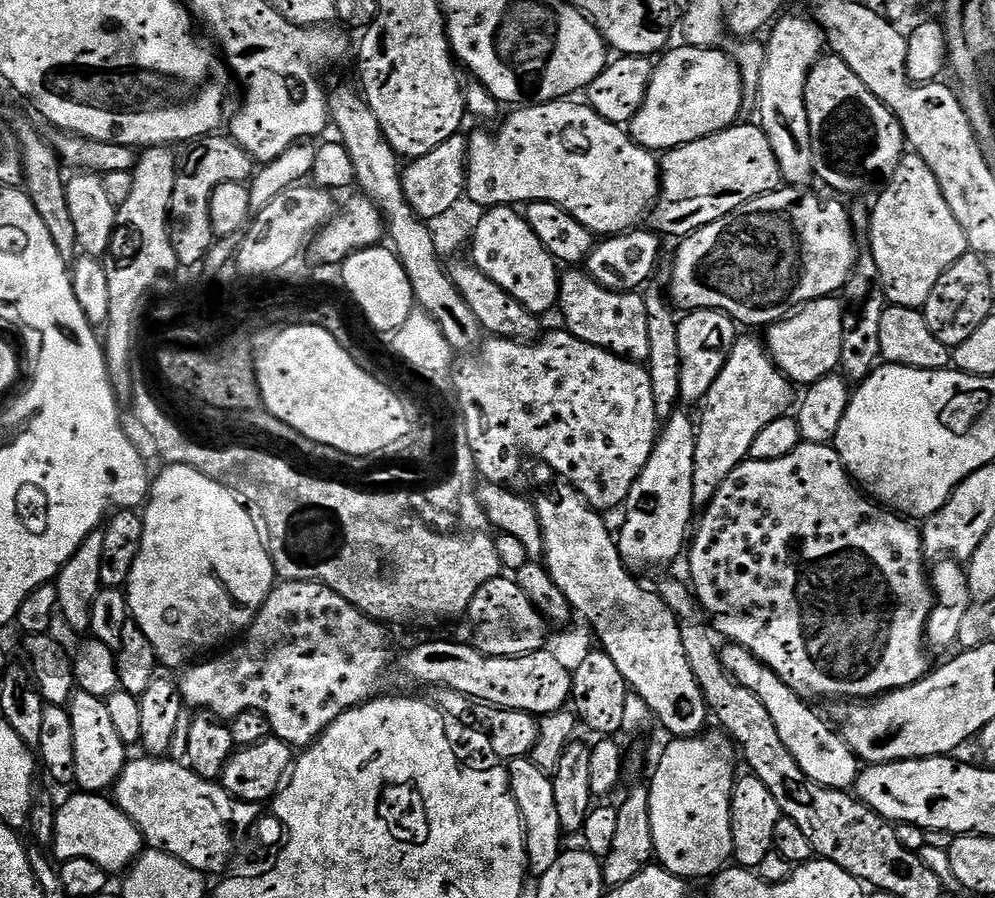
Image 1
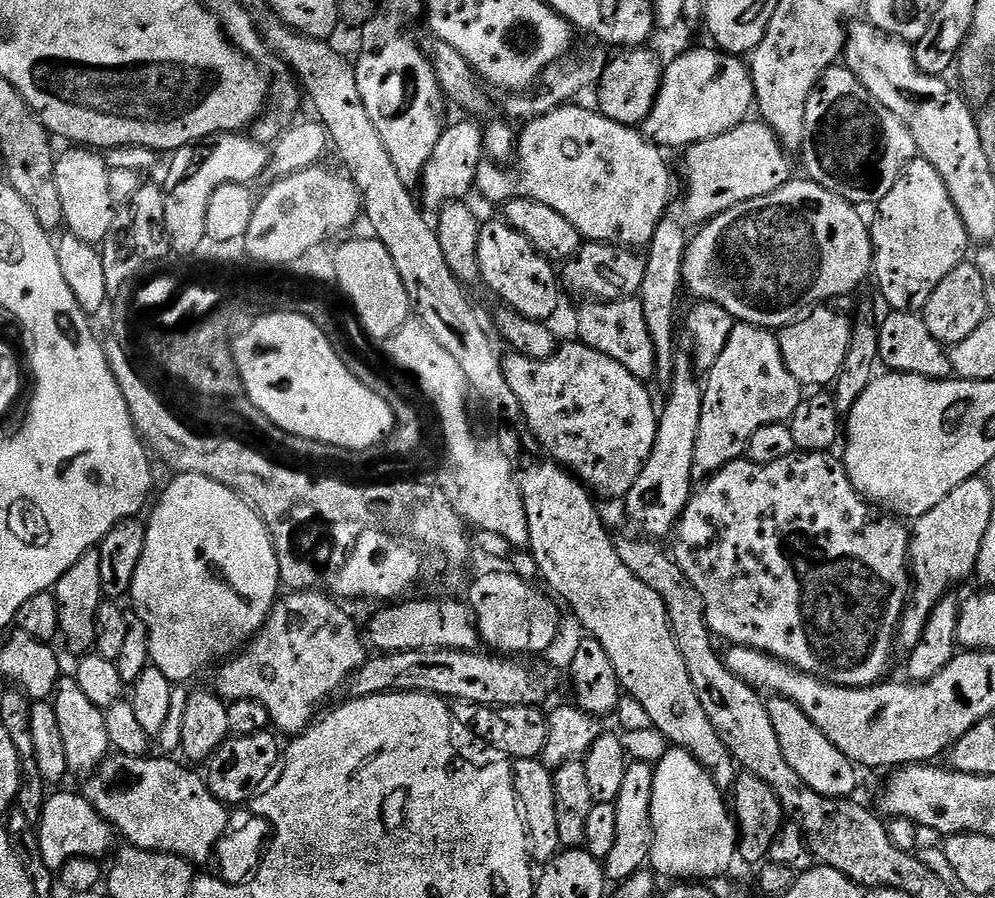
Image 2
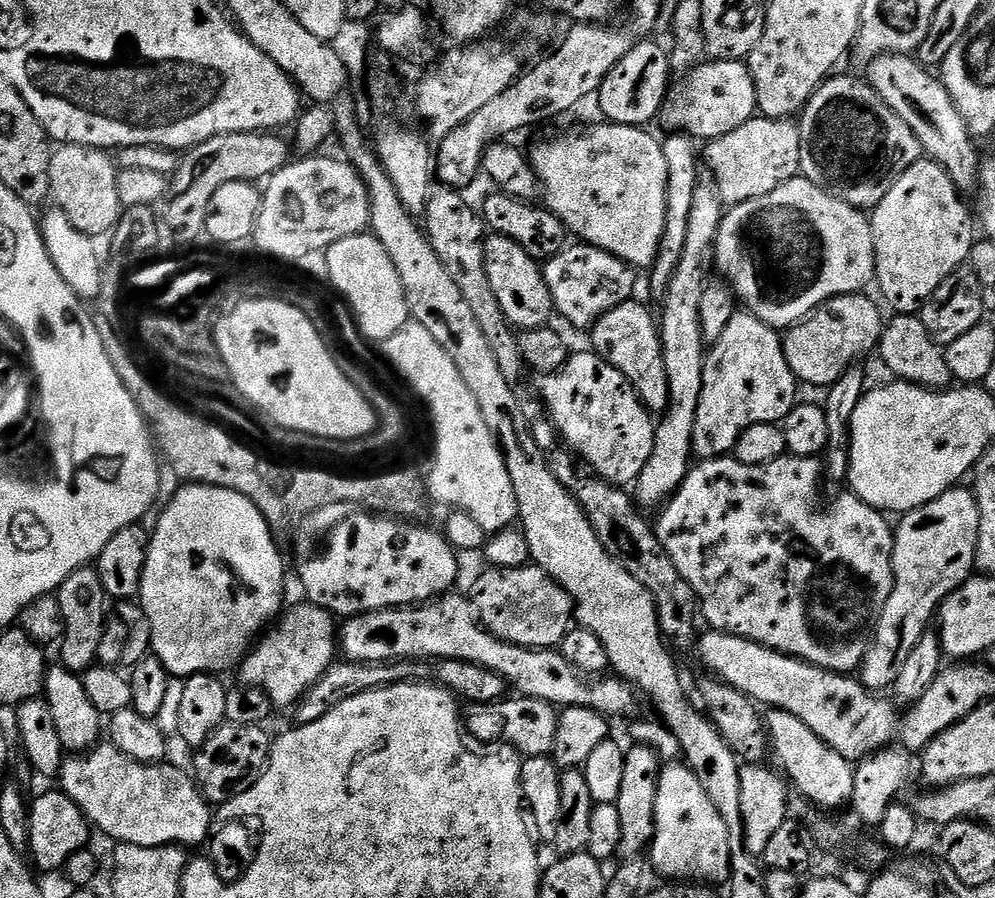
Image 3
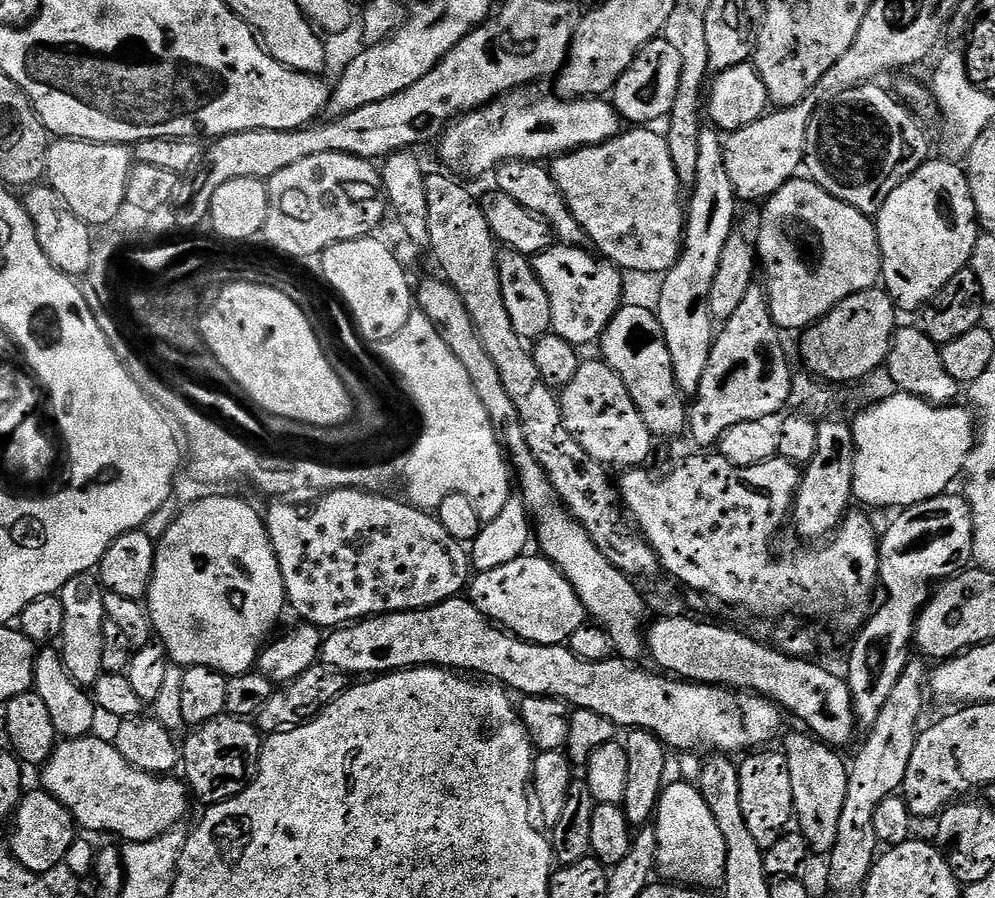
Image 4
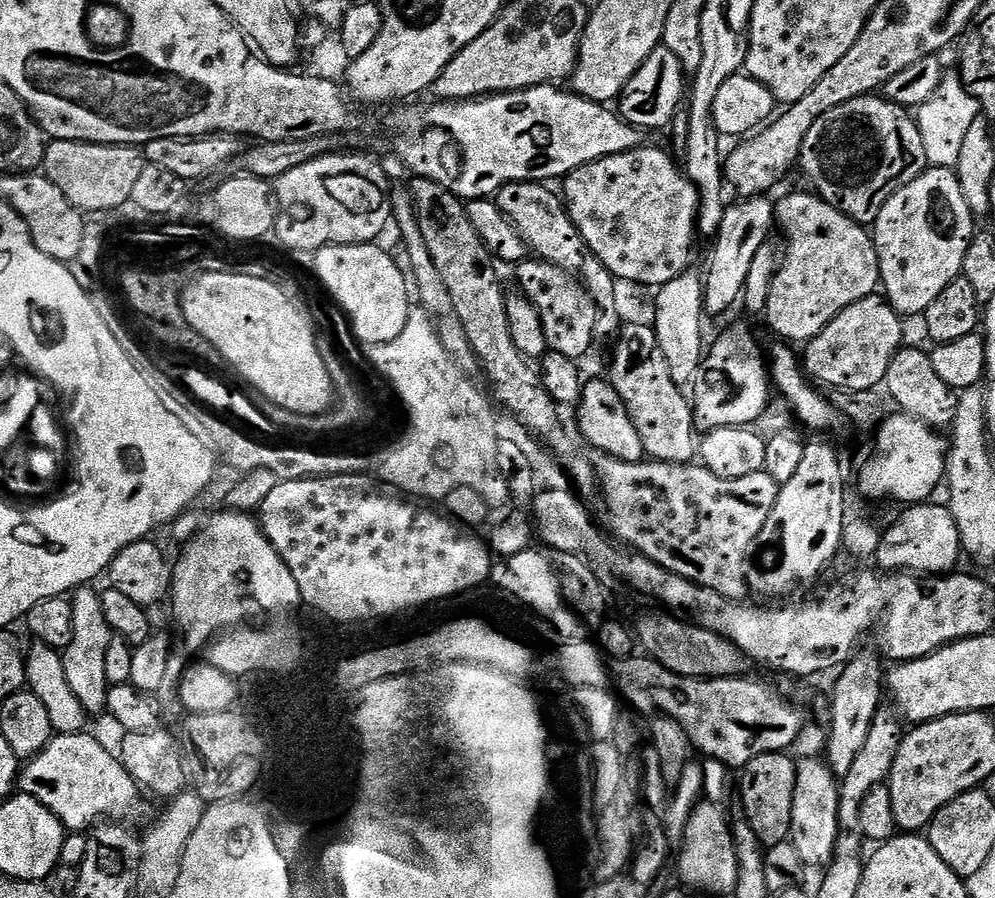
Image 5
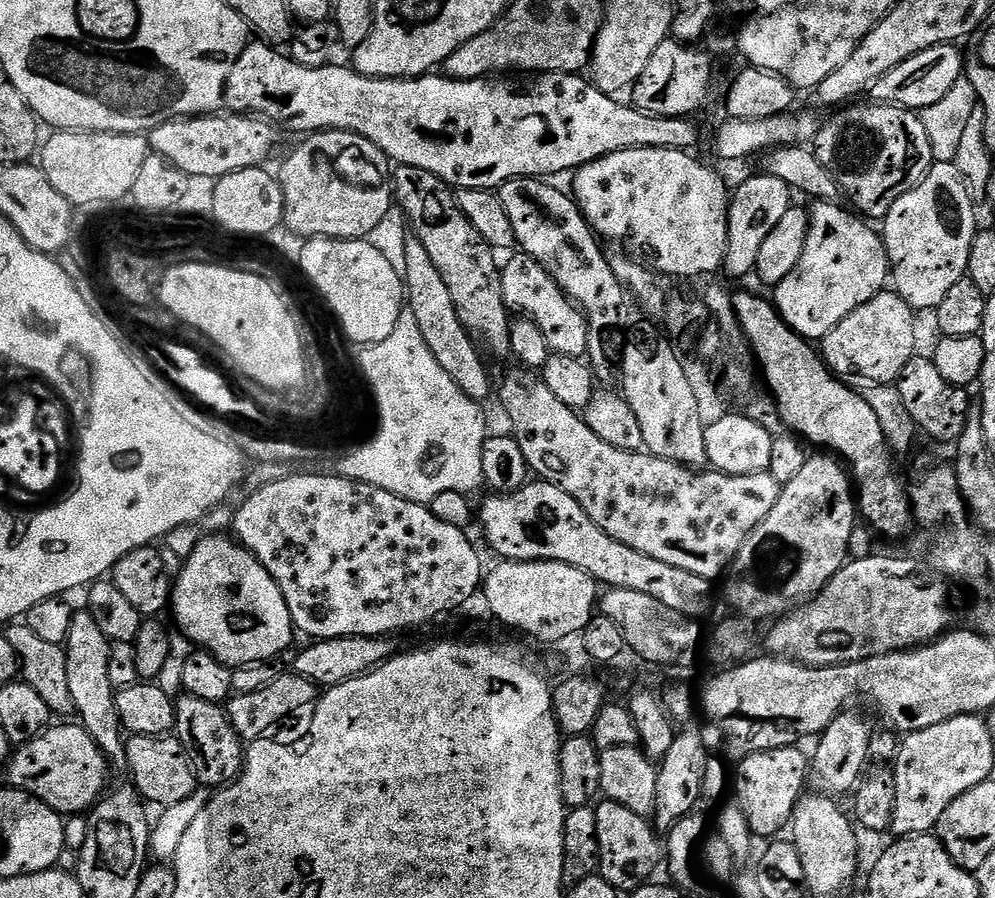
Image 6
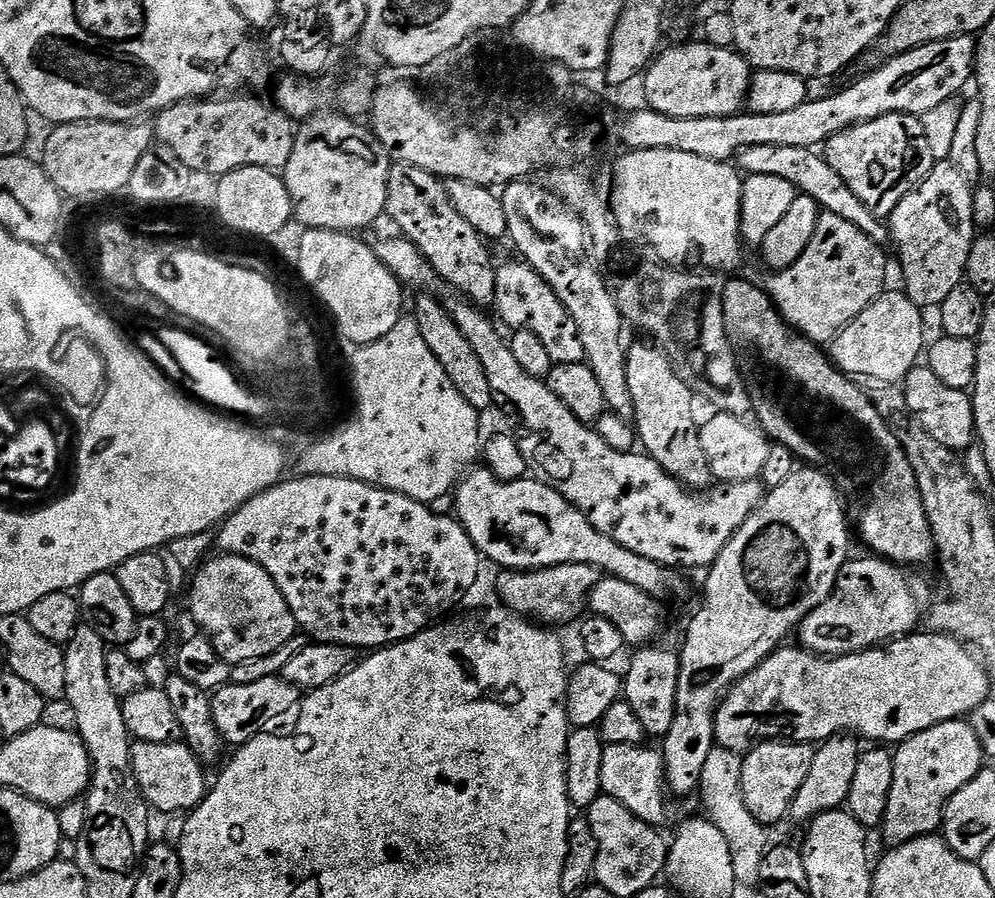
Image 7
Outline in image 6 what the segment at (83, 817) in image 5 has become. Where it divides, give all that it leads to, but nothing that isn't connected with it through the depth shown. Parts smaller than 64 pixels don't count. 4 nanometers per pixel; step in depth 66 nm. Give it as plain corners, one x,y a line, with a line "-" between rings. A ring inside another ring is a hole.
60,722
60,725
49,727
47,730
35,736
28,744
21,744
12,753
11,760
8,761
6,775
8,775
7,783
13,788
29,792
36,800
41,800
46,806
50,806
55,812
61,814
84,814
95,805
96,801
104,795
109,787
108,768
110,769
110,761
103,752
100,751
98,745
94,742
94,738
90,738
90,734
79,723
64,724
68,722

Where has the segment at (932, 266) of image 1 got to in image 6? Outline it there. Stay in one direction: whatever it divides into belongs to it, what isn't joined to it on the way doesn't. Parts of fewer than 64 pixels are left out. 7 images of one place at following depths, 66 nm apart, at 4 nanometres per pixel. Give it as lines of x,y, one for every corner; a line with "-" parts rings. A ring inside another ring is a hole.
933,163
924,181
890,206
882,221
890,284
896,295
914,310
935,310
946,293
967,277
970,242
974,242
978,231
972,208
974,201
955,163

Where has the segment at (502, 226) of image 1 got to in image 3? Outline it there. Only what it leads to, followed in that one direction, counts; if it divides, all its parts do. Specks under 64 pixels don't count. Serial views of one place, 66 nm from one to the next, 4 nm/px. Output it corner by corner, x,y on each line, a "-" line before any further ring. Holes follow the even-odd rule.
492,234
487,237
485,254
490,288
498,298
498,304
506,314
508,323
516,330
543,328
554,316
550,288
544,277
544,269
528,250
510,236

